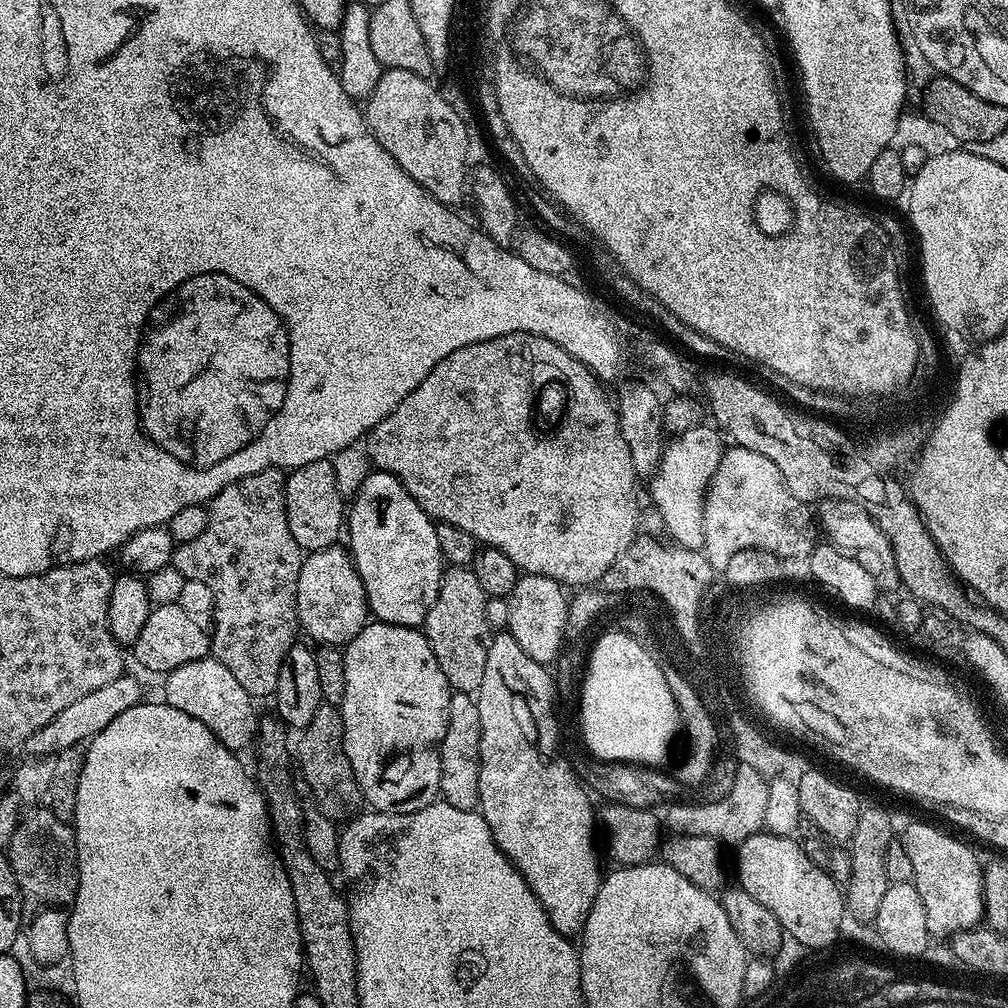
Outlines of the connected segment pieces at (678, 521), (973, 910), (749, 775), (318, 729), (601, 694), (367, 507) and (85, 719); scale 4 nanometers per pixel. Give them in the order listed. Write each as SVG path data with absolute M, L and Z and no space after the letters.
M704 422L694 430L673 435L669 440L663 445L660 464L650 476L650 500L655 515L660 515L661 522L674 538L672 540L683 548L700 550L704 547L704 500L718 470L718 462L724 456L726 444L721 433L715 427L707 428Z
M920 820L906 825L898 839L910 857L911 883L915 884L918 894L922 894L922 906L926 906L929 937L951 938L977 927L986 916L982 860L950 833Z
M740 764L736 769L736 777L728 788L728 793L721 800L712 800L709 804L683 802L659 804L654 811L656 819L665 829L669 828L672 836L697 836L698 838L714 838L721 845L739 846L746 838L761 831L766 818L766 794L770 783L765 773L753 766Z
M321 703L318 710L314 710L314 718L299 733L300 736L300 756L298 752L298 772L308 783L308 788L312 791L314 807L333 822L344 822L357 815L364 804L364 796L360 792L358 782L354 778L354 770L350 766L350 758L346 758L344 749L344 723L340 717L339 707L335 704Z
M609 638L602 642L601 649L594 652L592 660L592 677L586 682L586 691L584 691L584 733L590 738L592 748L596 752L604 752L607 757L615 761L628 761L631 764L659 765L659 760L664 760L668 756L668 751L672 748L672 739L675 738L676 732L681 731L680 711L674 702L674 694L670 694L670 686L666 682L664 672L656 664L654 658L648 660L649 655L643 656L640 648L635 648L631 641L624 641L623 638Z
M369 471L346 512L347 551L366 590L368 611L379 623L420 628L434 598L446 561L438 550L436 524L414 502L398 478L388 472Z
M131 674L119 676L114 682L108 682L98 690L91 691L85 697L72 702L70 706L66 706L66 709L60 711L42 730L36 731L29 738L27 751L30 750L31 755L41 757L77 747L104 730L119 714L141 703L142 699L141 684Z

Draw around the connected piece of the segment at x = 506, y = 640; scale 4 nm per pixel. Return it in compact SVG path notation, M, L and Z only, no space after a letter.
M505 630L493 635L492 643L488 645L486 674L482 674L482 686L479 692L475 693L474 699L478 706L478 718L482 722L480 802L478 811L490 826L496 845L508 856L508 861L524 875L530 890L534 890L538 902L542 902L542 906L546 910L550 922L558 930L558 934L569 938L579 937L586 926L586 918L590 918L590 910L594 906L594 898L600 889L602 871L600 872L600 856L596 853L598 842L588 840L588 825L594 822L594 808L592 812L592 804L588 801L589 793L586 791L586 788L576 788L576 780L572 780L572 776L568 776L570 769L565 764L560 764L564 757L561 750L556 749L556 718L558 722L558 712L554 707L554 680L551 676L540 672L540 669L536 669L536 664L530 663L530 654L526 654L526 650L522 650L522 646L518 646L518 642L514 642L514 638Z

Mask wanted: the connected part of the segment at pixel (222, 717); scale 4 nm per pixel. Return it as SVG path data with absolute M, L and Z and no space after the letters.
M205 658L186 662L186 666L178 666L174 671L163 677L164 696L163 703L174 706L174 710L182 710L182 714L190 714L190 718L198 718L202 726L206 726L230 749L241 750L253 743L258 727L258 715L254 698L241 684L234 679L234 674L222 666L214 658Z

